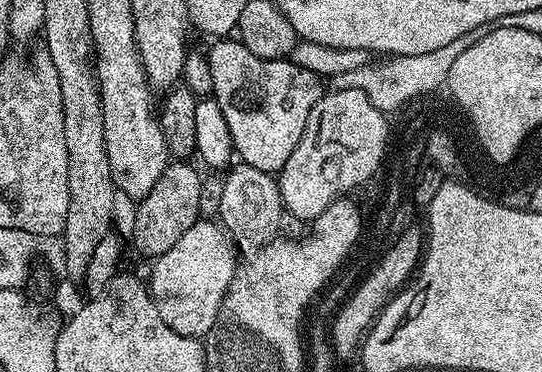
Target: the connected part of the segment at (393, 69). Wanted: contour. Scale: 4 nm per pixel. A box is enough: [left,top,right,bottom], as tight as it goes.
[327,27,487,113]

